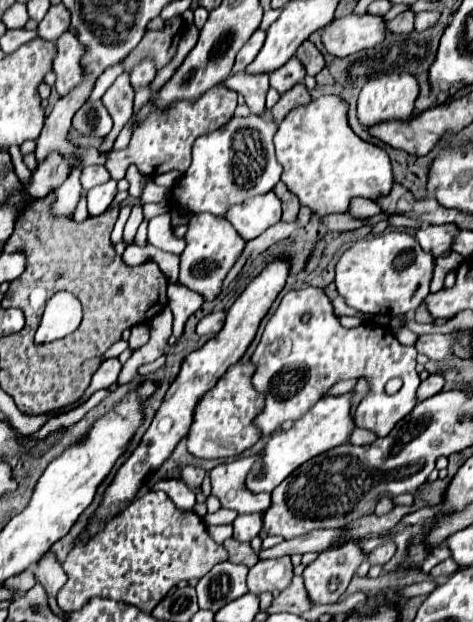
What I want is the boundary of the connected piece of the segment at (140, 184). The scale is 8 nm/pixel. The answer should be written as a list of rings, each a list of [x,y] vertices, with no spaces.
[[[130,166],[126,178],[128,178],[128,182],[130,182],[130,196],[132,196],[134,200],[140,198],[140,196],[142,196],[142,190],[144,190],[144,186],[146,186],[146,182],[148,182],[150,178],[142,176],[134,166]]]

